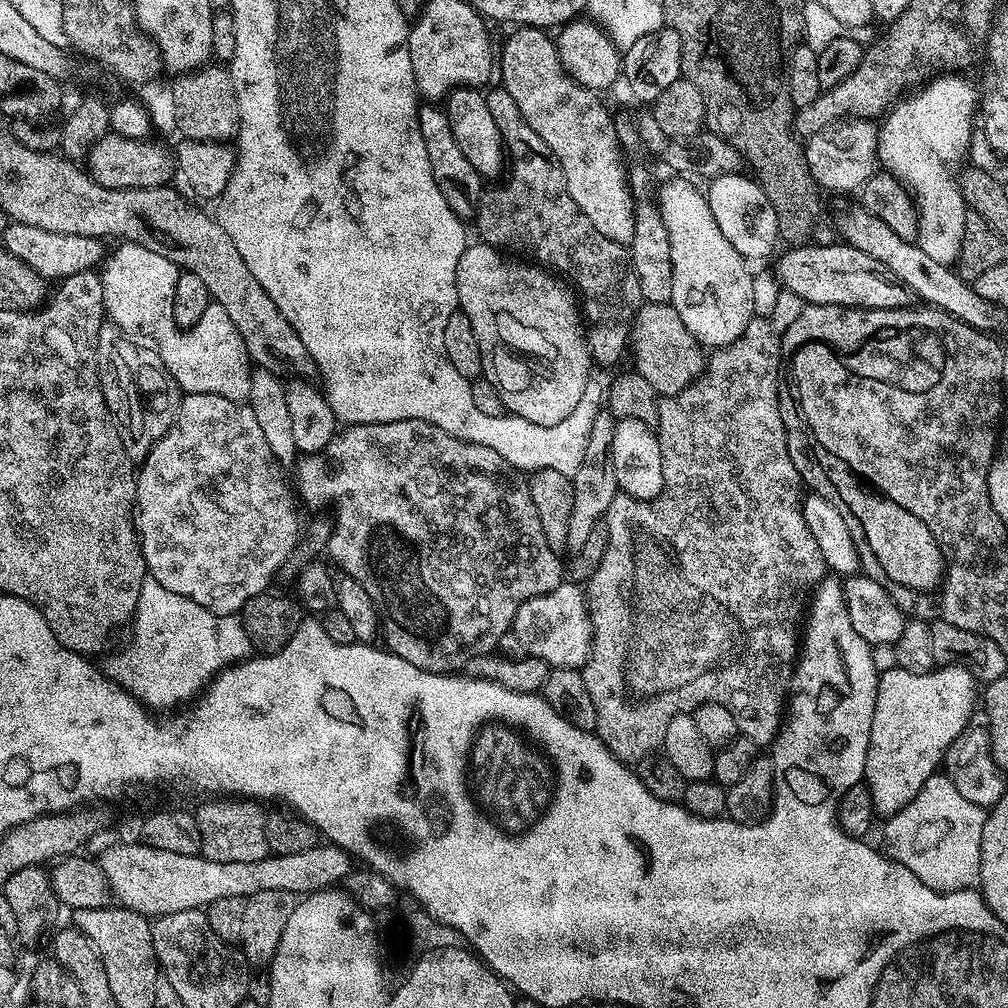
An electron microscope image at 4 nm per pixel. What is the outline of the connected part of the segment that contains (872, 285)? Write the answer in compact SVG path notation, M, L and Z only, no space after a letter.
M843 242L824 244L821 248L792 246L774 268L779 283L803 300L805 304L829 304L847 308L886 310L906 308L913 303L914 294L903 282L888 272L874 258L849 248Z

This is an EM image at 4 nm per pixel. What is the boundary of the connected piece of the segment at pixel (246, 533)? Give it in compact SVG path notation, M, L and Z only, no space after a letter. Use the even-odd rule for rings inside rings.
M187 393L181 399L180 409L176 412L174 422L168 432L143 457L136 477L136 512L138 513L138 535L144 549L144 565L148 568L148 576L157 580L166 590L174 590L174 594L182 594L198 606L210 610L215 616L230 616L239 613L246 602L255 596L263 596L269 591L268 583L272 575L288 560L288 555L296 548L296 535L300 532L300 524L296 521L296 504L290 480L284 477L285 469L271 453L266 437L258 426L254 410L247 403L230 398L222 398L218 394Z

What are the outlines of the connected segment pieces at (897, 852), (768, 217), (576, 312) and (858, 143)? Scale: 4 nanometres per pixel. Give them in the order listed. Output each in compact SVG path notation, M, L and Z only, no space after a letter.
M948 776L926 778L922 790L914 794L905 808L883 821L886 855L930 890L943 894L971 889L980 875L985 815L985 809L968 801Z
M733 174L731 176L718 176L711 181L712 184L706 188L710 214L714 214L714 222L718 222L718 230L726 237L726 242L738 250L738 254L744 257L745 261L760 260L772 252L772 247L778 244L776 235L776 211L770 206L766 194L760 189L755 179L744 174Z
M469 243L465 247L456 267L456 298L459 311L463 312L470 322L477 342L490 361L490 372L492 368L501 390L504 391L504 400L508 403L507 411L538 426L554 426L566 419L570 410L578 406L578 402L582 402L582 394L590 379L588 371L591 370L592 364L594 365L590 344L588 348L587 342L584 341L585 325L582 323L582 312L578 307L577 297L573 289L551 271L520 258L509 258L501 249L490 244L475 243Z
M841 120L807 137L804 157L813 181L832 192L855 193L878 171L880 133L871 120Z

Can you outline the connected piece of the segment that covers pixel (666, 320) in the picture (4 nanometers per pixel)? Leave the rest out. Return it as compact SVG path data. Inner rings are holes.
M641 303L631 317L632 323L632 360L634 371L641 375L661 397L675 396L691 384L701 371L706 356L701 345L686 330L682 318L673 310L671 303Z

